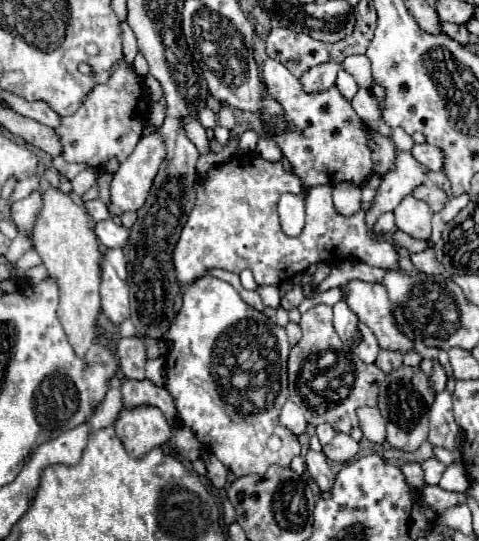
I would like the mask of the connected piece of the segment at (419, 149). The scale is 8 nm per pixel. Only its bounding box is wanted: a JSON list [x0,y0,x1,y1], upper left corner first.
[413,145,445,171]

